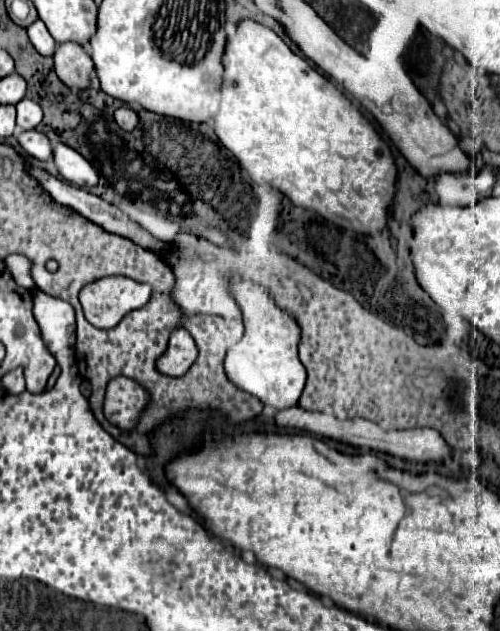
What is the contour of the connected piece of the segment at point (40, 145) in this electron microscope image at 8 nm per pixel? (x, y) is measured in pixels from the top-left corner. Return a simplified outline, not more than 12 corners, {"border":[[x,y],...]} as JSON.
{"border":[[28,130],[16,136],[18,144],[34,158],[52,156],[50,140]]}

